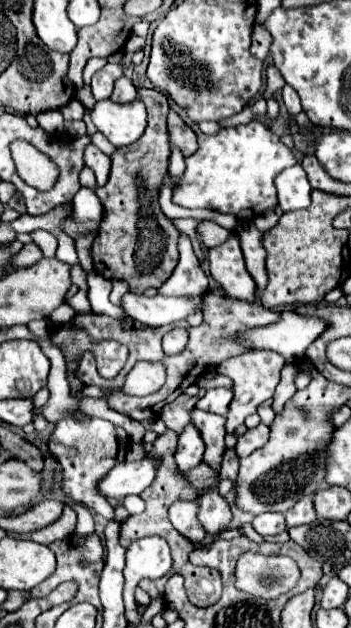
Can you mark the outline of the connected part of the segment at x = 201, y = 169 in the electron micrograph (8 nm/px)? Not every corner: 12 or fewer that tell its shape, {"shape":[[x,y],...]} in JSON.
{"shape":[[263,121],[199,135],[173,203],[241,223],[295,157]]}

